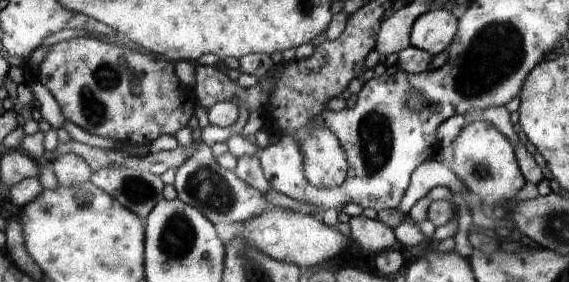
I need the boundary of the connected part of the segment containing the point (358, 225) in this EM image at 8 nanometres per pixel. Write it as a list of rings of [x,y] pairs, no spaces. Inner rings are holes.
[[[363,214],[350,218],[348,223],[351,239],[368,251],[378,253],[398,247],[394,230],[378,219],[366,218]]]

